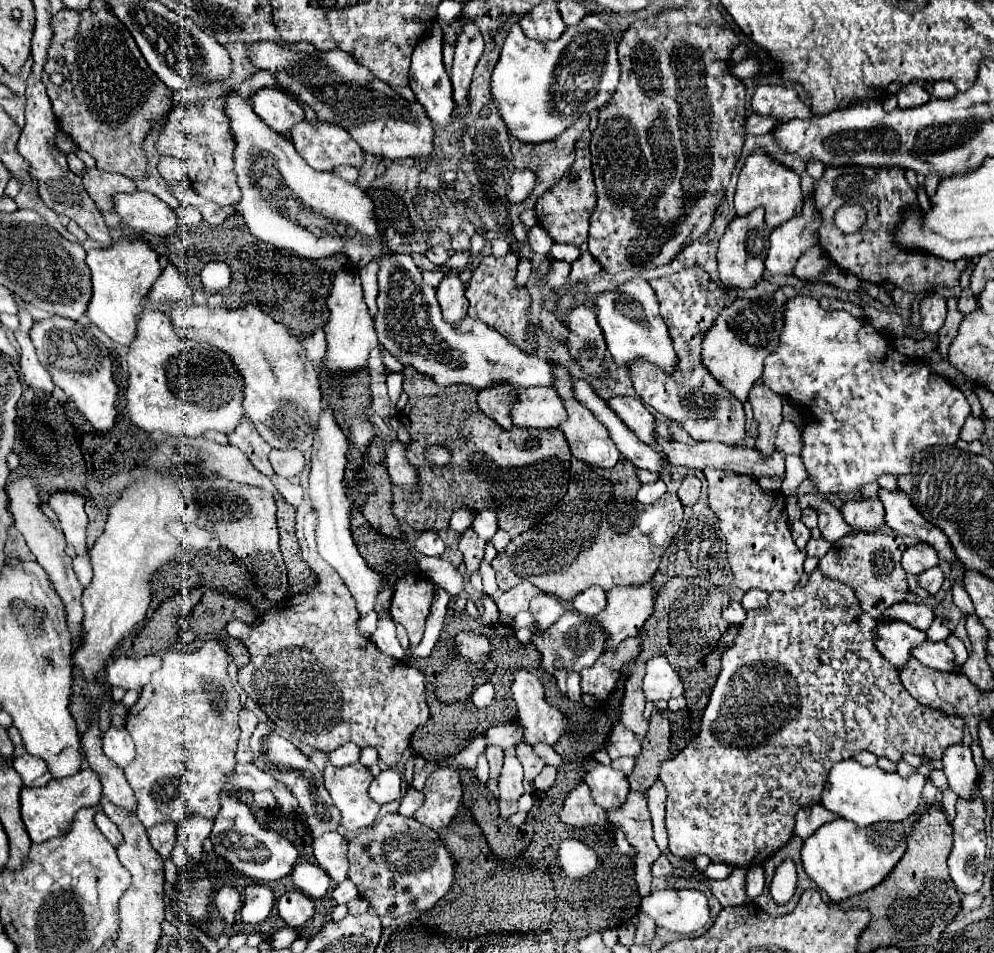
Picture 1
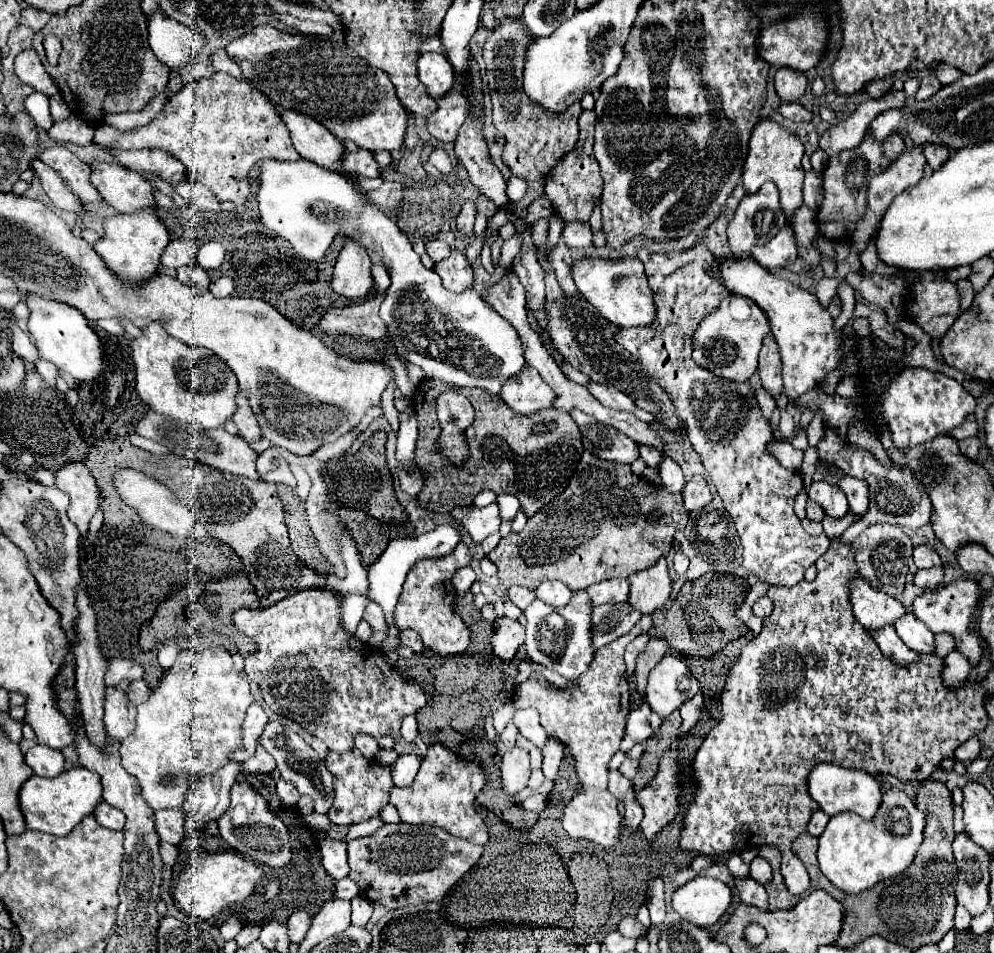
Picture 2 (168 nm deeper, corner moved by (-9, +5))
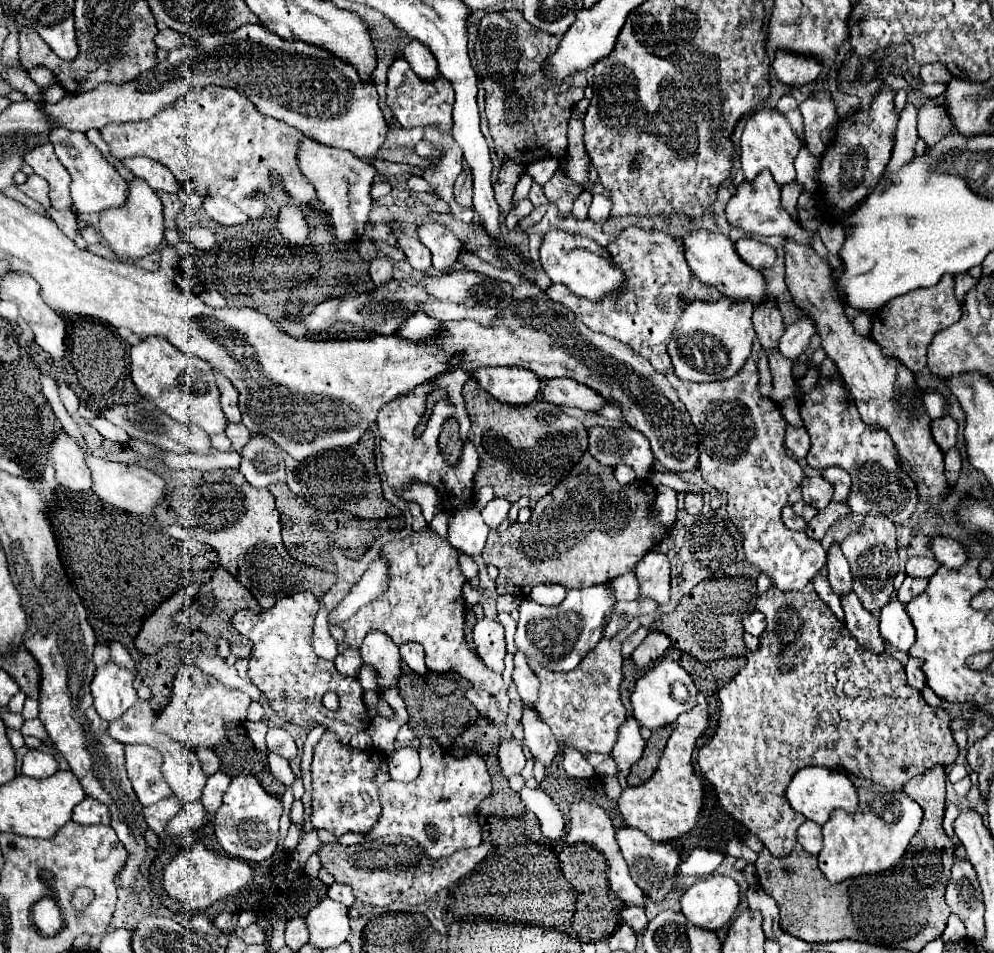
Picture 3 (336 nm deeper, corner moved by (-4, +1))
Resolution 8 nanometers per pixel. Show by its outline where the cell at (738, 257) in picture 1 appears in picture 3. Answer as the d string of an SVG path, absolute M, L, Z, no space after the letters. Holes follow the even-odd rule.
M769 171L759 173L757 179L753 179L753 183L743 181L735 195L731 197L731 201L727 203L725 213L727 221L731 227L745 231L747 235L783 235L783 237L791 237L797 239L799 237L799 223L795 223L789 213L785 213L785 209L781 209L781 189L779 185L773 181Z

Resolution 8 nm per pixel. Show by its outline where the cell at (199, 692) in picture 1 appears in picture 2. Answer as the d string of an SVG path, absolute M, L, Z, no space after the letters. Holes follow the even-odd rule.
M214 647L202 653L182 651L178 655L176 663L164 673L160 685L152 691L150 699L138 705L134 733L130 733L130 737L126 737L126 741L122 741L120 747L124 769L138 779L142 787L142 797L154 811L180 809L190 789L188 775L212 775L216 769L228 763L228 753L238 749L242 743L240 723L244 721L246 709L252 703L254 699L250 693L250 685L244 677L236 673L232 655L226 649Z

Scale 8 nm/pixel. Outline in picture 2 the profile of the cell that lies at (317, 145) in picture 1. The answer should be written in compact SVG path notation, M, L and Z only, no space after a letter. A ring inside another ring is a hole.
M358 149L354 153L346 153L344 159L342 159L342 163L352 173L370 178L376 178L380 175L378 164L374 161L374 157L368 151L364 151L364 149Z

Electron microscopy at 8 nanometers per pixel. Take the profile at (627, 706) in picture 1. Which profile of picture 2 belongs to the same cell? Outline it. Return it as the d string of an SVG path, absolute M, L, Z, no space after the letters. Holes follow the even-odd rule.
M652 637L648 641L648 645L644 647L644 651L638 655L636 659L636 685L638 685L638 693L644 693L644 687L646 687L646 679L648 679L648 673L650 669L670 651L670 645L664 641L664 639L658 639L658 637Z

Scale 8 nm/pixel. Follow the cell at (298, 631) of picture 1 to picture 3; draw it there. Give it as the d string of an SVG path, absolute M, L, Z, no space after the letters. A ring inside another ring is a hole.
M309 591L299 592L291 595L289 601L277 601L269 611L263 613L253 613L253 611L237 611L231 619L231 625L245 637L249 637L253 641L253 653L249 659L249 675L248 679L253 685L259 687L259 691L263 693L263 702L267 703L275 715L285 721L285 723L293 723L301 729L313 729L317 725L323 725L327 731L335 733L339 737L339 743L349 745L349 739L355 733L361 733L365 729L371 727L371 715L367 711L367 705L363 701L363 687L359 683L357 677L345 677L337 671L333 661L325 661L321 657L315 655L313 645L311 645L311 637L313 637L313 627L315 627L315 615L317 615L317 607L319 601L315 599ZM325 693L337 693L339 695L339 709L337 711L329 711L323 707L321 699Z

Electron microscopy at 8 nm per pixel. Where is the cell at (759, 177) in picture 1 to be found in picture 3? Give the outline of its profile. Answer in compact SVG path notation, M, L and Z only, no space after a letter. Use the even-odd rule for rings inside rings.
M763 107L763 109L755 111L747 119L743 135L741 135L739 155L741 155L741 169L745 175L745 181L753 181L763 169L769 169L779 187L793 183L795 181L793 161L795 161L797 153L801 151L801 147L803 147L803 141L793 133L789 121L781 113L777 113L771 107Z

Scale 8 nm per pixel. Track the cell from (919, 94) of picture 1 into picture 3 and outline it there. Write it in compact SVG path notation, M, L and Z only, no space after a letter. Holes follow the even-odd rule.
M941 63L921 65L921 81L923 83L949 83L953 77Z

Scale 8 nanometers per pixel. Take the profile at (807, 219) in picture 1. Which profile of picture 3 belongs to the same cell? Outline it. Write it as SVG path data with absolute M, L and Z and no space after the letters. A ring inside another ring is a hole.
M743 237L735 243L735 249L743 261L747 261L749 265L753 265L755 269L761 269L761 271L773 267L773 263L777 261L777 251L757 239Z

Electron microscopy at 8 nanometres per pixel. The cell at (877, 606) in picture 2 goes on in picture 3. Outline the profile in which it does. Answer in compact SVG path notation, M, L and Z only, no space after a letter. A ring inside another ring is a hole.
M833 545L827 553L827 567L829 567L829 583L833 587L833 591L843 597L849 595L853 591L853 577L851 577L851 569L849 563L845 561L839 545Z

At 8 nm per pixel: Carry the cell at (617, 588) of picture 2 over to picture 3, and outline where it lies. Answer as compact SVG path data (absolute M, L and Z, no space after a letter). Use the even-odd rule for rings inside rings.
M627 573L609 581L609 589L613 589L615 601L633 601L639 597L639 585L633 573Z

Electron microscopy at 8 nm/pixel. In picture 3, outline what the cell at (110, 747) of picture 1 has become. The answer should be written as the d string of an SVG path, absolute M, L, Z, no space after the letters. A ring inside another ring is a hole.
M111 661L105 667L97 667L91 681L91 693L99 717L107 723L121 719L125 711L137 701L133 675Z

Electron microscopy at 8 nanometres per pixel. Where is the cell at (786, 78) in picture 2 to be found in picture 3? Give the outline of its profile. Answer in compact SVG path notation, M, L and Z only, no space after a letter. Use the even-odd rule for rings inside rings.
M777 53L773 71L777 81L787 87L799 89L807 83L813 83L819 77L821 67L817 65L817 61L801 61L799 57L789 57L789 53Z

